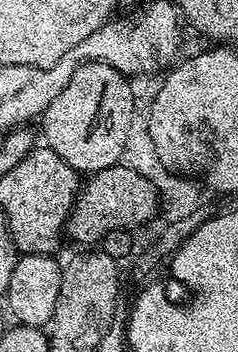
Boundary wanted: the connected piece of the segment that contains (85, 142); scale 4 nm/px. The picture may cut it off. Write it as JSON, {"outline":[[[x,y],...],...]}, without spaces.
{"outline":[[[81,63],[72,73],[68,85],[48,105],[41,116],[42,131],[46,134],[45,146],[56,152],[72,170],[79,173],[103,171],[109,167],[117,167],[123,162],[122,154],[126,151],[126,142],[130,139],[130,126],[134,123],[134,91],[130,88],[131,80],[107,63]]]}

